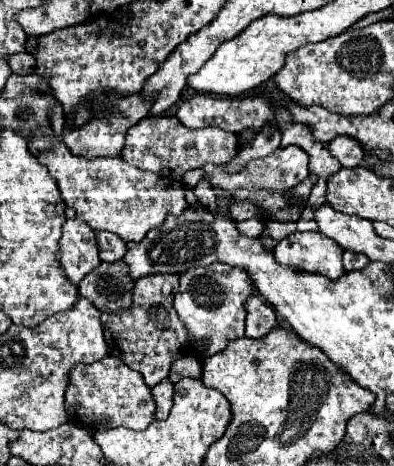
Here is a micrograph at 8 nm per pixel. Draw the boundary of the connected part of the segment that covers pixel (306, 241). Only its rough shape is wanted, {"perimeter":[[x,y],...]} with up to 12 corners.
{"perimeter":[[296,232],[274,258],[306,274],[338,280],[342,248],[320,232]]}

